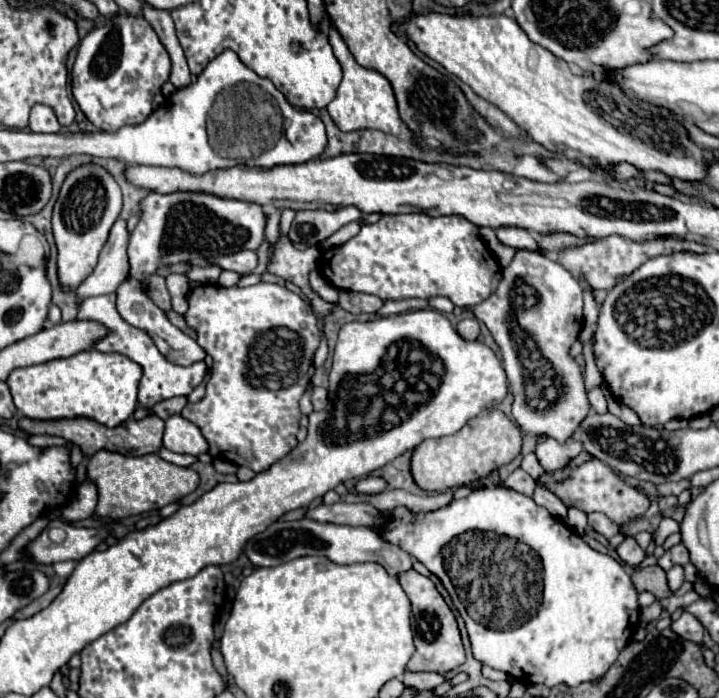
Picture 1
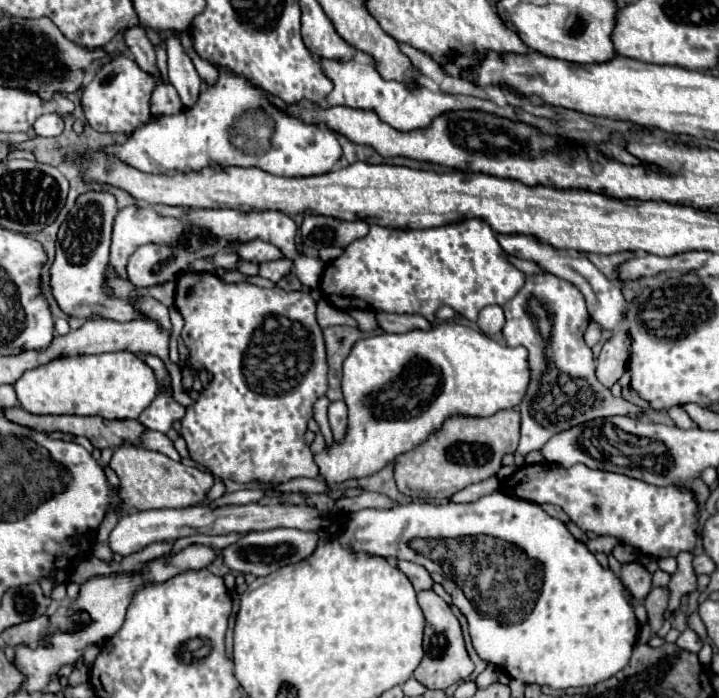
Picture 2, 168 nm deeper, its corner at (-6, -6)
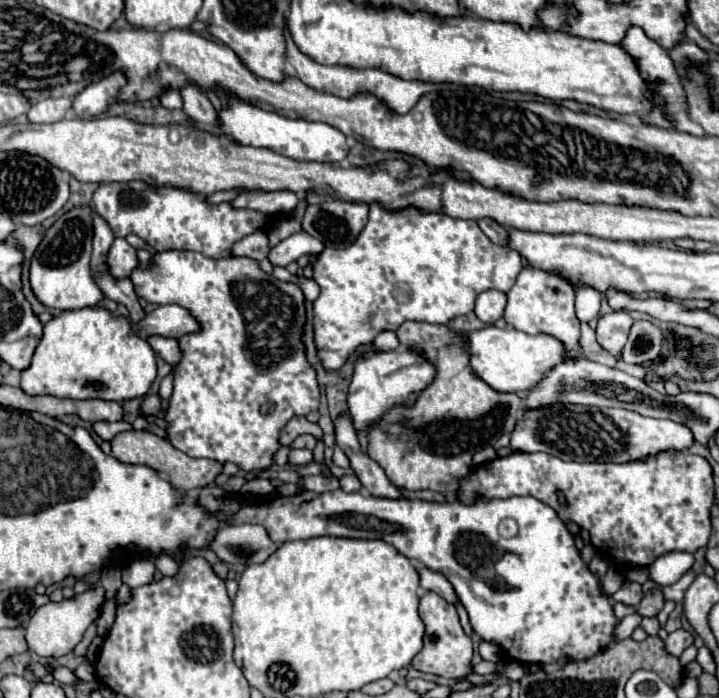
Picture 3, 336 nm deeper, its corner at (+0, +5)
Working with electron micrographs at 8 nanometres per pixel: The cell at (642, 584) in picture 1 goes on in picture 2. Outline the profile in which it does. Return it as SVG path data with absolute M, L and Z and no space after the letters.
M654 587L644 601L644 607L648 611L648 625L656 633L662 627L664 613L668 609L668 589L666 587Z

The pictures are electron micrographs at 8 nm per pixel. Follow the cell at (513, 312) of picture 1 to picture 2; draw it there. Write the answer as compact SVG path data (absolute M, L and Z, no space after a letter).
M552 273L526 277L526 285L504 305L504 315L506 325L502 333L506 343L510 347L524 345L528 349L532 371L532 381L524 401L520 403L522 437L514 453L516 467L524 463L524 457L530 451L542 449L552 435L574 425L598 417L644 415L644 409L624 397L614 397L612 391L596 379L596 363L590 347L584 343L584 331L590 323L590 315L586 311L584 295L572 283L558 279Z

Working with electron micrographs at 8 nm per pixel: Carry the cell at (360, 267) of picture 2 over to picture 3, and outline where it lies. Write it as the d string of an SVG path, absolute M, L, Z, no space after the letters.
M370 204L368 224L358 234L354 244L350 244L348 248L340 248L340 250L338 248L324 248L318 254L318 260L314 264L314 282L320 286L320 296L314 302L314 332L316 332L318 354L320 354L320 358L322 358L322 362L328 370L338 370L358 346L370 344L380 330L396 330L398 324L402 324L402 320L422 320L422 322L432 322L432 324L446 324L454 316L462 316L462 314L472 312L474 300L480 292L484 292L484 290L508 292L522 268L524 268L522 256L508 246L498 246L498 244L490 242L486 238L486 234L480 230L476 220L460 220L460 218L450 218L446 214L422 214L416 208L406 208L402 212L388 212L380 204Z

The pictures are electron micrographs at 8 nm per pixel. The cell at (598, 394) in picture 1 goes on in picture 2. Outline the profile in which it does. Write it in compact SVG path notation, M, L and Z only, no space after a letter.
M616 331L600 351L596 361L596 377L606 385L612 387L628 369L628 355L630 355L630 335L628 331Z

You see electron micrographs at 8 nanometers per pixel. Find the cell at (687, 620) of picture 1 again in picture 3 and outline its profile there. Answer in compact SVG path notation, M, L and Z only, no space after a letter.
M678 628L678 630L674 630L672 634L668 634L668 638L666 638L666 650L670 652L670 654L674 654L674 656L680 656L688 646L692 646L694 644L694 636L688 632L688 630L684 630L684 628Z

